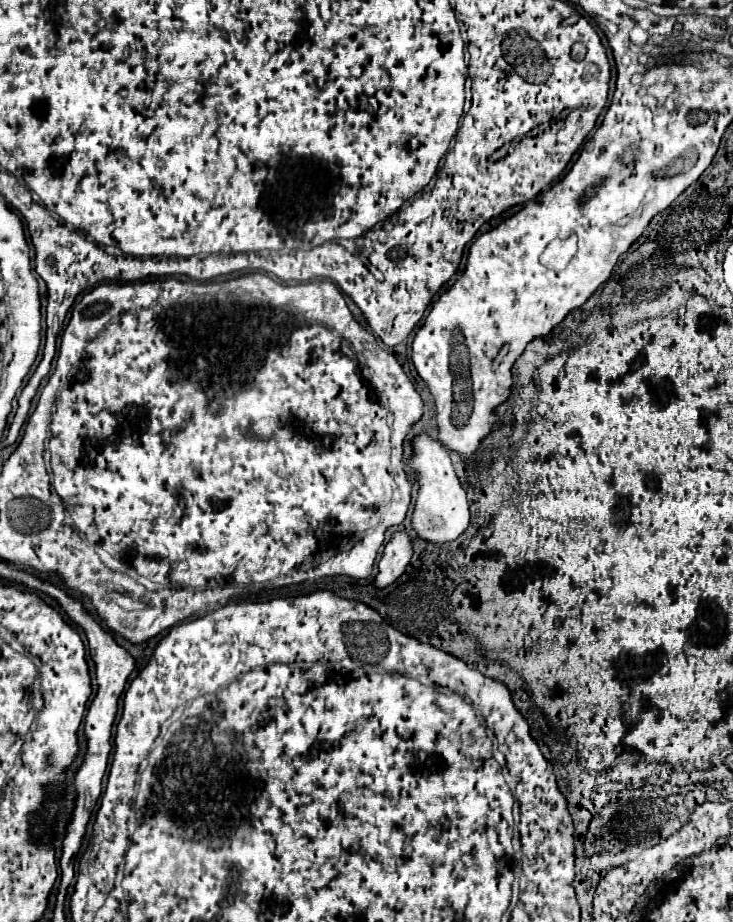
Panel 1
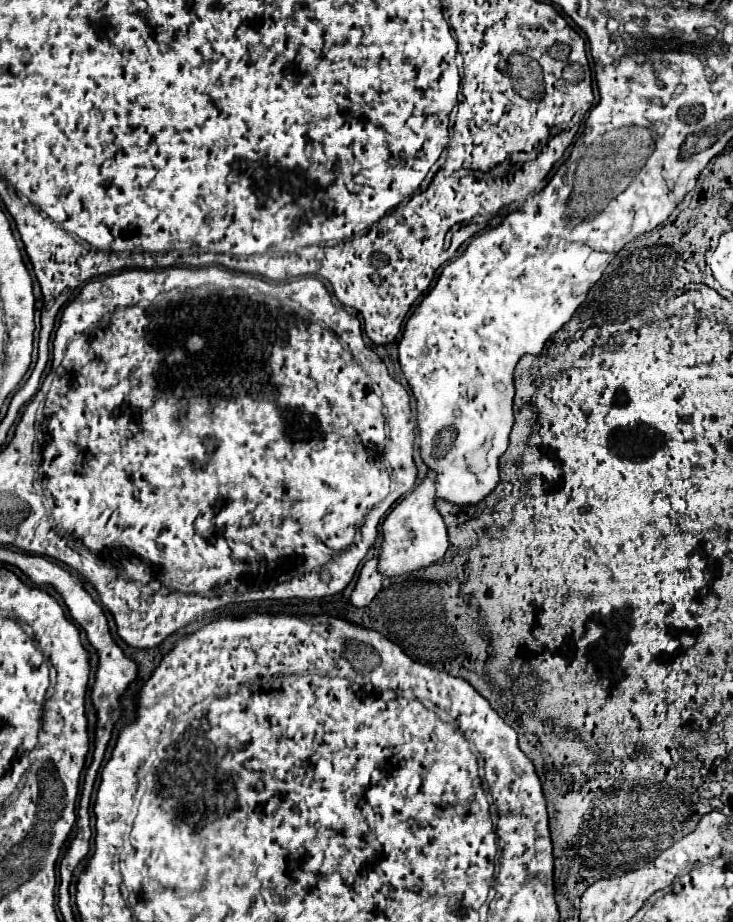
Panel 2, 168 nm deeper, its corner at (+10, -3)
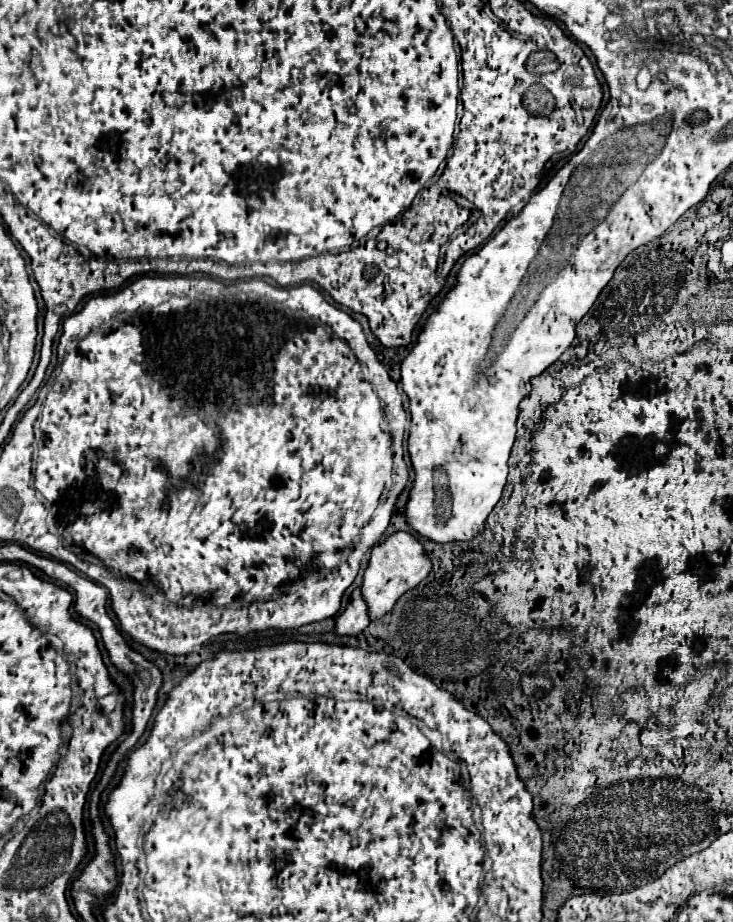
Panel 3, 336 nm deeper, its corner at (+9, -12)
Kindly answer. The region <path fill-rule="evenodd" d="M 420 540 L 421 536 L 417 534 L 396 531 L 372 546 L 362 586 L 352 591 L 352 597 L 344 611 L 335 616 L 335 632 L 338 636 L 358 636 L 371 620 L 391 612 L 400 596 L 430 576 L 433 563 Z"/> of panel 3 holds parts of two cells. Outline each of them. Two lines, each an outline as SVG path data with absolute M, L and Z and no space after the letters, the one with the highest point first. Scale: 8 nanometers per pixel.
M396 531L372 546L368 566L364 571L362 594L370 611L370 618L374 620L389 613L400 596L408 590L417 587L430 576L433 563L428 556L427 549L422 544L421 536Z
M357 587L342 613L337 614L335 632L338 636L358 636L371 623L370 611L364 601L362 588Z

